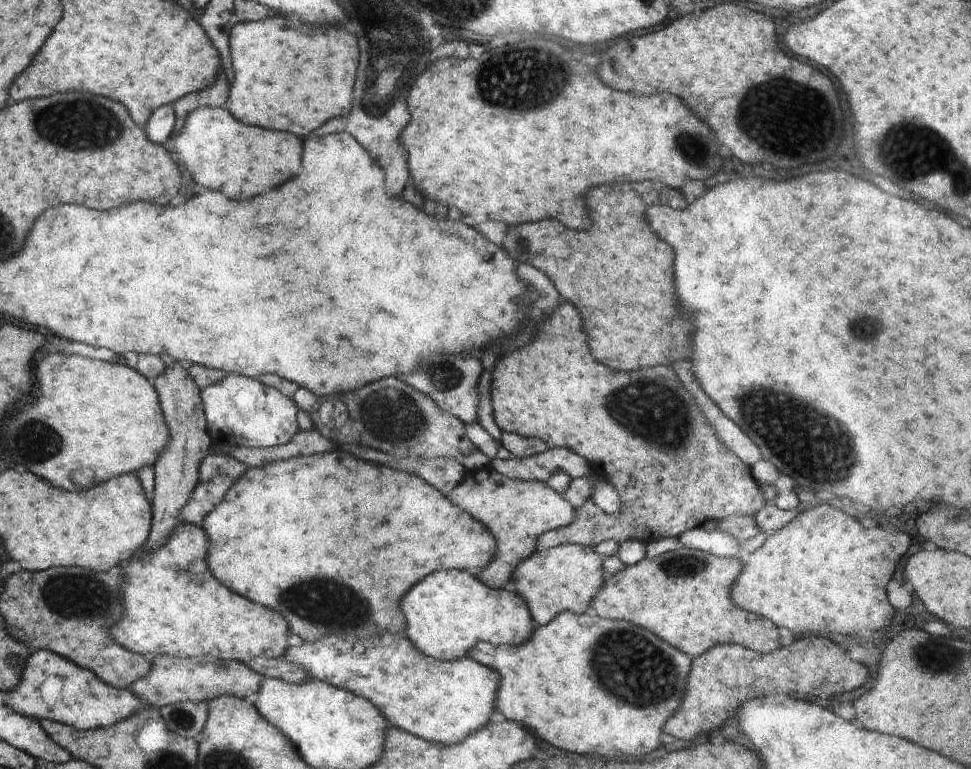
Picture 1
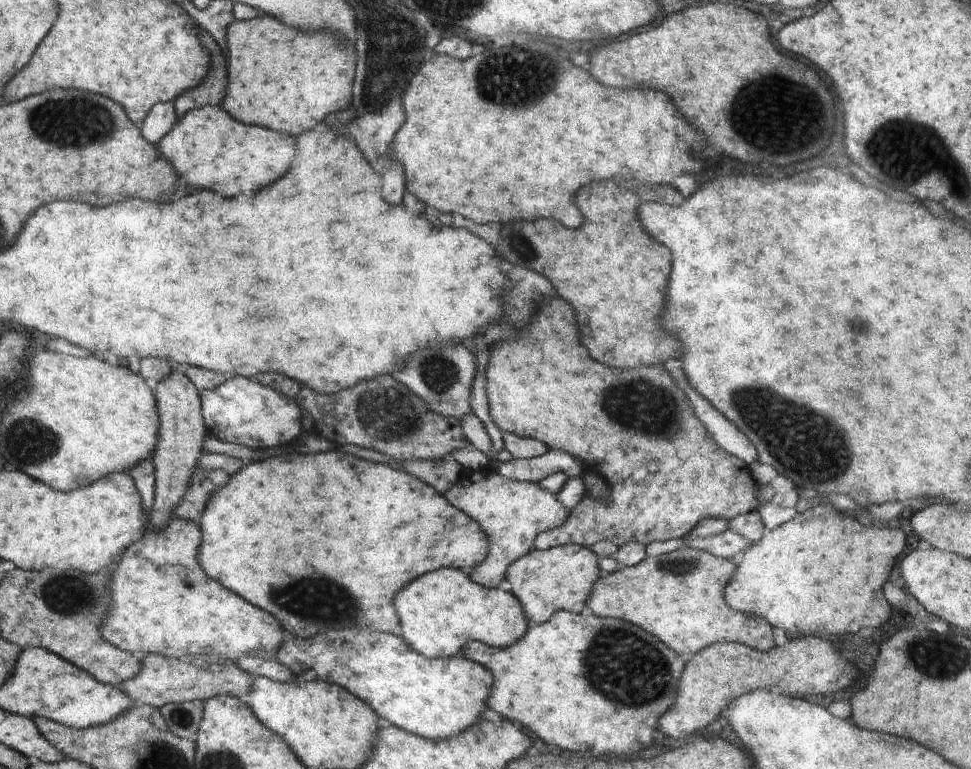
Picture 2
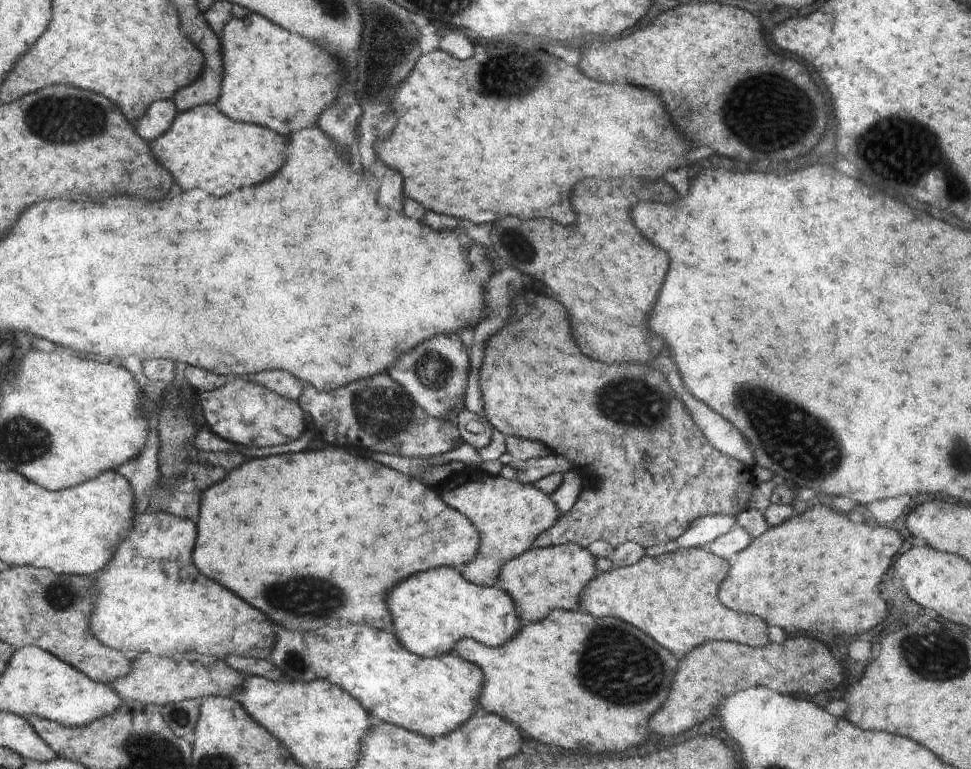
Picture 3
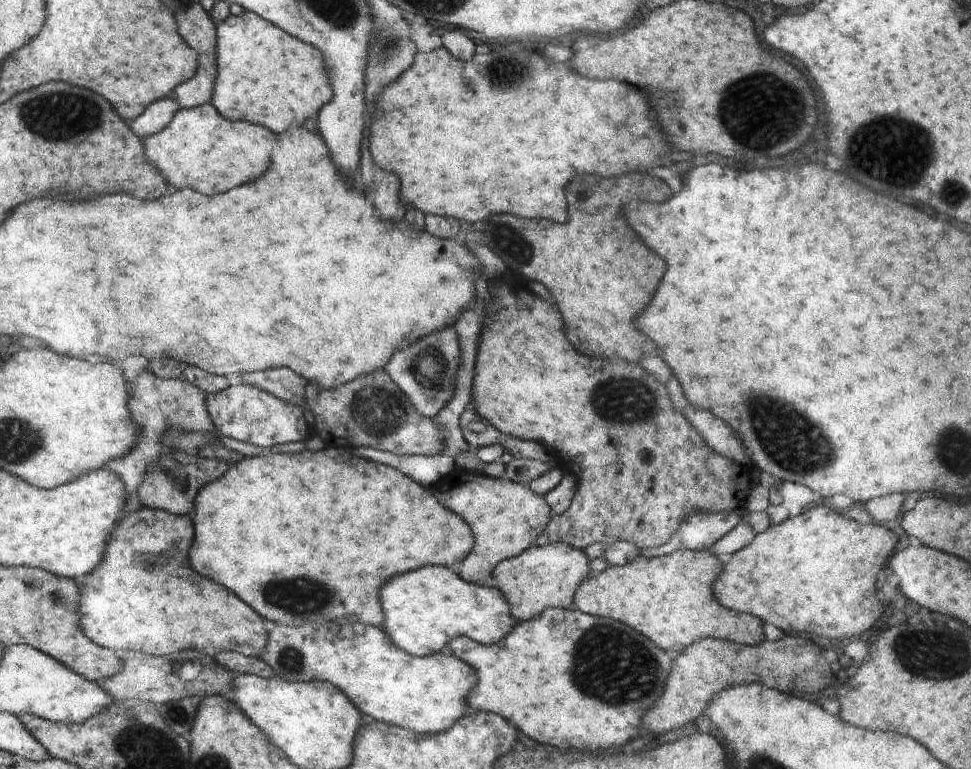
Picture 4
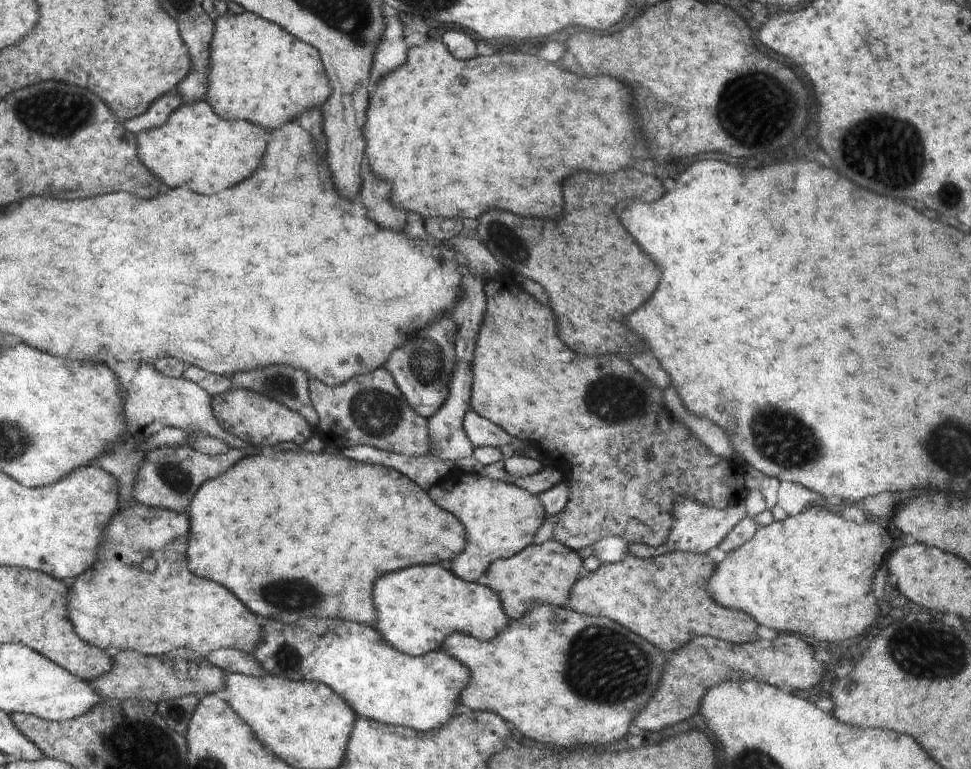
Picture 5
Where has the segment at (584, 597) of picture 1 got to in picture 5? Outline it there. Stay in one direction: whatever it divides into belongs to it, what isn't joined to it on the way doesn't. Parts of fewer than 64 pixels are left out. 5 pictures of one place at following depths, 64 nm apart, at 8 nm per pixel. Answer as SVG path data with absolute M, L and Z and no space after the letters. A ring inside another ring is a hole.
M556 541L530 544L507 559L495 560L483 576L482 582L501 600L506 616L511 620L523 617L534 604L566 607L571 586L581 577L583 558L576 551Z

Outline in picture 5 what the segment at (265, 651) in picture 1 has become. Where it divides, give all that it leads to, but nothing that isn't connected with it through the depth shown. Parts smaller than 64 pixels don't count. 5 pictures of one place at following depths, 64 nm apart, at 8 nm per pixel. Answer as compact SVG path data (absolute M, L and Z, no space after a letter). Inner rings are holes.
M135 502L110 519L90 572L78 575L74 586L69 582L69 617L82 640L107 652L129 650L145 655L168 654L182 646L190 646L203 656L229 648L254 652L263 631L257 615L220 584L198 576L192 576L190 584L190 571L186 568L191 525L188 516L189 513ZM170 542L178 542L178 546L166 548ZM146 552L158 552L156 566L150 561L156 570L142 568ZM170 562L174 564L174 574L156 574L162 568L166 570Z

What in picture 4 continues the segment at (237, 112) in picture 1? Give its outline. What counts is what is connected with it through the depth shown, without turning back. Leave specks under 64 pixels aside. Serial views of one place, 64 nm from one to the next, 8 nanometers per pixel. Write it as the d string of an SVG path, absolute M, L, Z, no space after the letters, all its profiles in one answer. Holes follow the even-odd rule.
M244 11L240 15L228 15L215 27L215 35L218 72L211 104L227 119L266 126L280 134L290 127L302 127L306 121L316 119L319 110L332 100L329 74L318 48L292 38L256 13Z

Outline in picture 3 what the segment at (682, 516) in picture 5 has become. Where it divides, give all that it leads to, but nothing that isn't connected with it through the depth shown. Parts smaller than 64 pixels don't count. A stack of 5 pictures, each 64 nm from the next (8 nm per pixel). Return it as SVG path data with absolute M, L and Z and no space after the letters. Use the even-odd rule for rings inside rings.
M704 515L691 522L688 530L666 544L655 544L645 549L646 555L659 557L682 549L704 547L718 536L726 534L736 523L730 515Z

